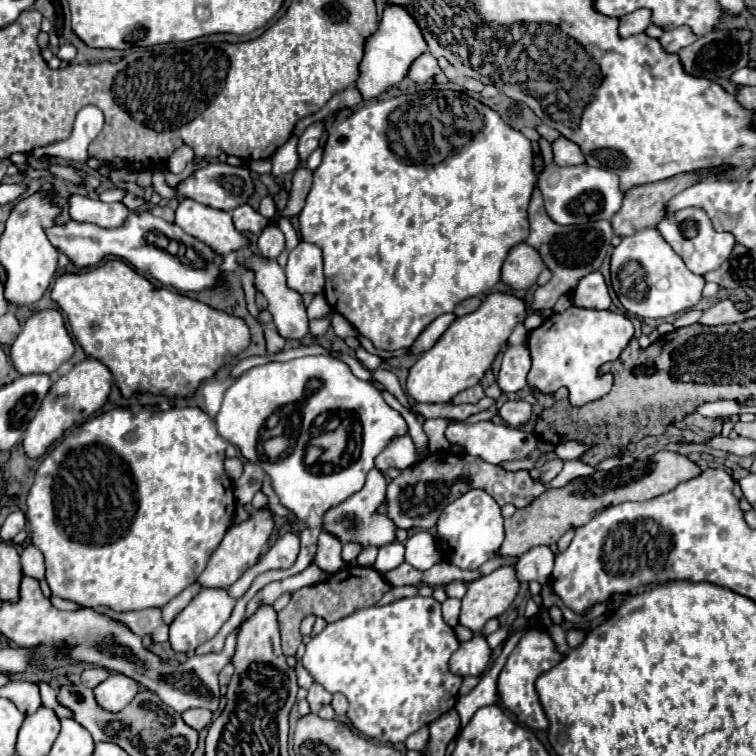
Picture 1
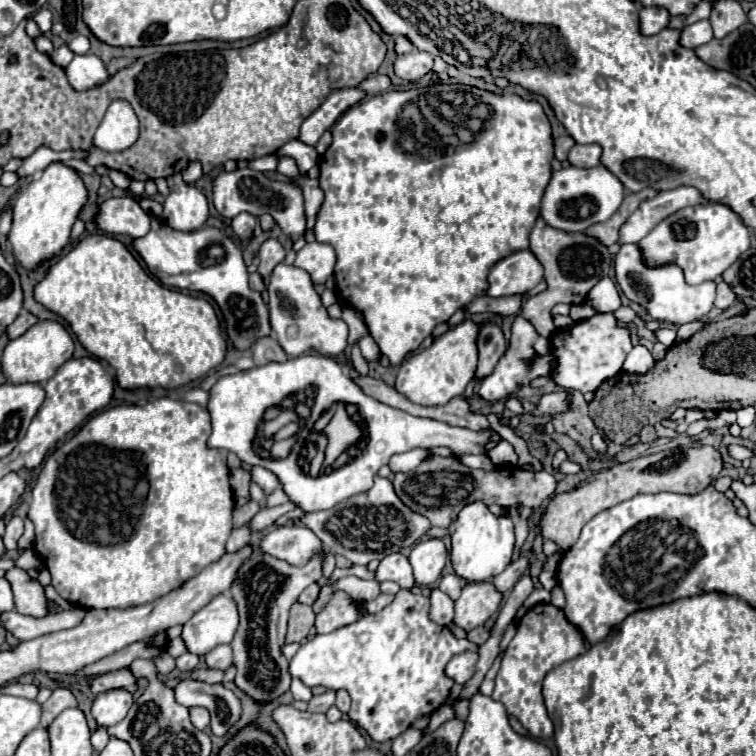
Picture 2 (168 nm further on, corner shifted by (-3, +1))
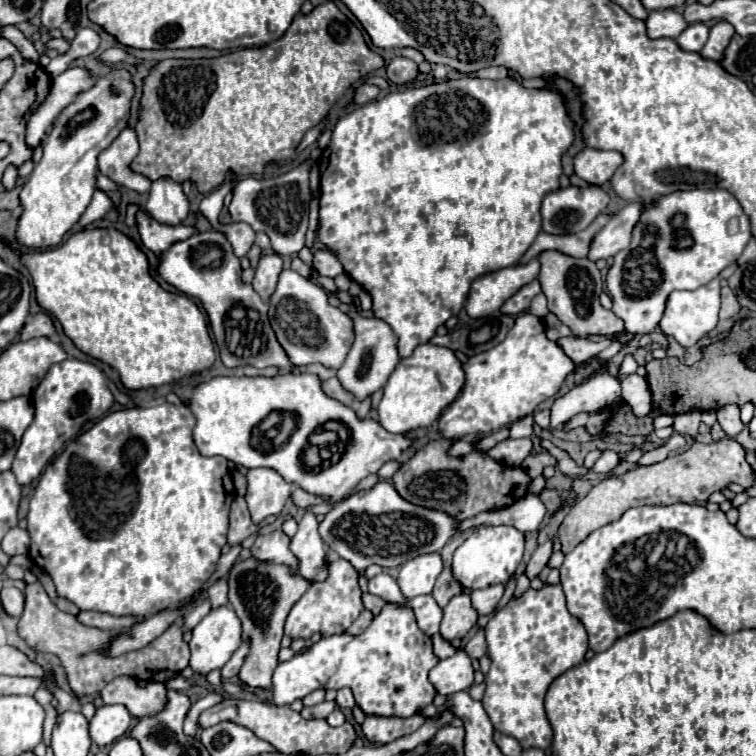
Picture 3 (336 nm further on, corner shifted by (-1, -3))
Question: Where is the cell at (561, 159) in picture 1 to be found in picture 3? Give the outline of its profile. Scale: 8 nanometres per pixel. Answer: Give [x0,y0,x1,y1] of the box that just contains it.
[575,148,623,186]

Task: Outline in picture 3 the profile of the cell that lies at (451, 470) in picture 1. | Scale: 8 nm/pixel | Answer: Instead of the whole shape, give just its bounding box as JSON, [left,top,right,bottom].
[395,440,531,518]

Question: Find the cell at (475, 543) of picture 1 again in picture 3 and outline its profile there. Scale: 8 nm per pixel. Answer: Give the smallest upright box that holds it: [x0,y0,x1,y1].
[453,526,525,590]

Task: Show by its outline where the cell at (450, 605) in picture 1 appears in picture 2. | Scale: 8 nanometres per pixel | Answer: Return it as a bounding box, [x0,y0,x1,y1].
[429,588,455,626]

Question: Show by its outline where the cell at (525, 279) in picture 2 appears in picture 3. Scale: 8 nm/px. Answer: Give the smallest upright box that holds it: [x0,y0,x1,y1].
[465,260,539,318]

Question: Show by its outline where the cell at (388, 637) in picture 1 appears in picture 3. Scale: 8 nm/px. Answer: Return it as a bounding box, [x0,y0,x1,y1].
[273,604,437,718]

